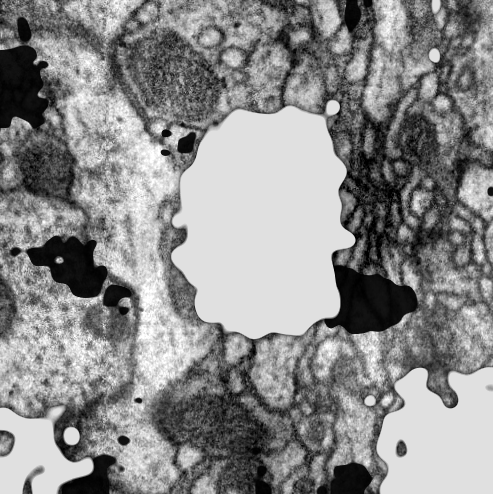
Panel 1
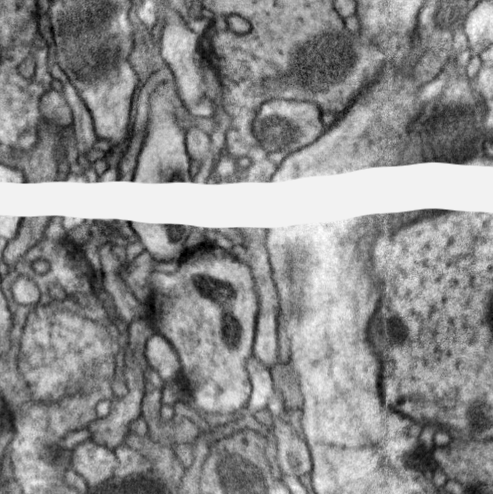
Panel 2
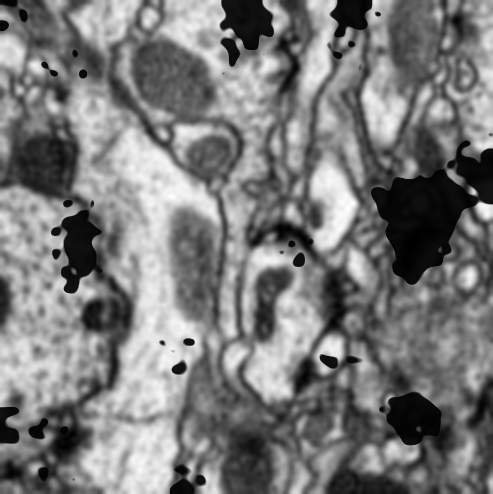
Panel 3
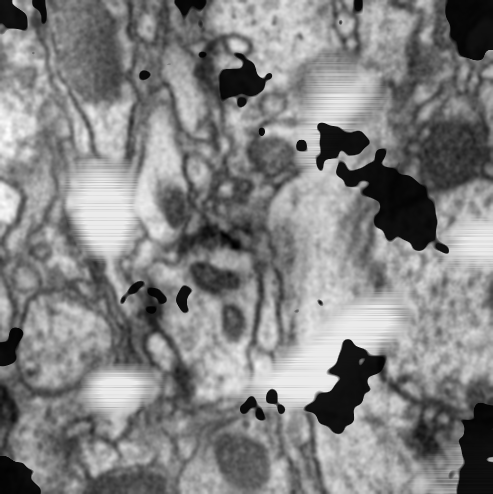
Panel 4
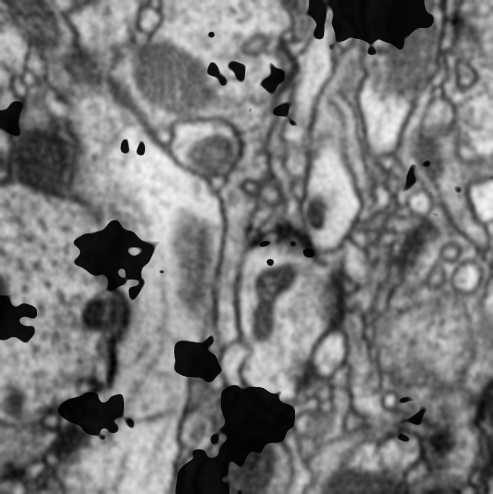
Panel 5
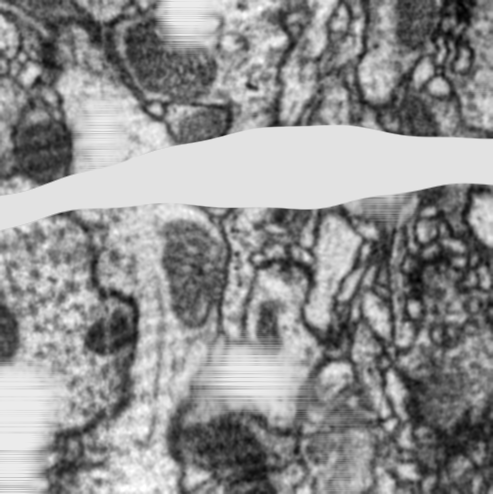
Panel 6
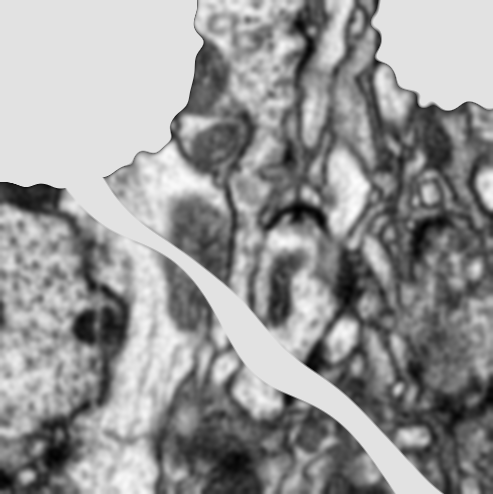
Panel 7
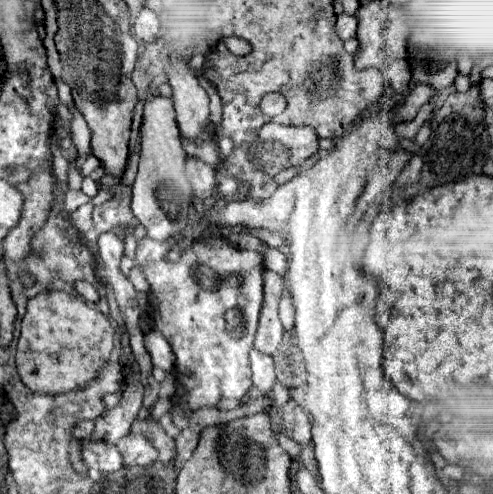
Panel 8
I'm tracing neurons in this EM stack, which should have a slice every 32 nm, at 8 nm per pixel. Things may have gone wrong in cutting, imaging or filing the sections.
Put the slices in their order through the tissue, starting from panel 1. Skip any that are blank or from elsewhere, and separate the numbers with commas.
1, 6, 7, 3, 5, 2, 4, 8

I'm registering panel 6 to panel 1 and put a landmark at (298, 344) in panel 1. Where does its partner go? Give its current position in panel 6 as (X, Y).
(301, 366)

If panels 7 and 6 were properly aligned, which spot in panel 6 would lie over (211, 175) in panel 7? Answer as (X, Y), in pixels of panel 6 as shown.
(209, 214)

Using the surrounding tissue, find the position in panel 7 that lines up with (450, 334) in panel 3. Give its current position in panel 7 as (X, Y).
(458, 325)

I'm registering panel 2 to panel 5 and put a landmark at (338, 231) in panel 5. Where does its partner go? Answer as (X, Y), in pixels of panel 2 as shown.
(153, 245)

